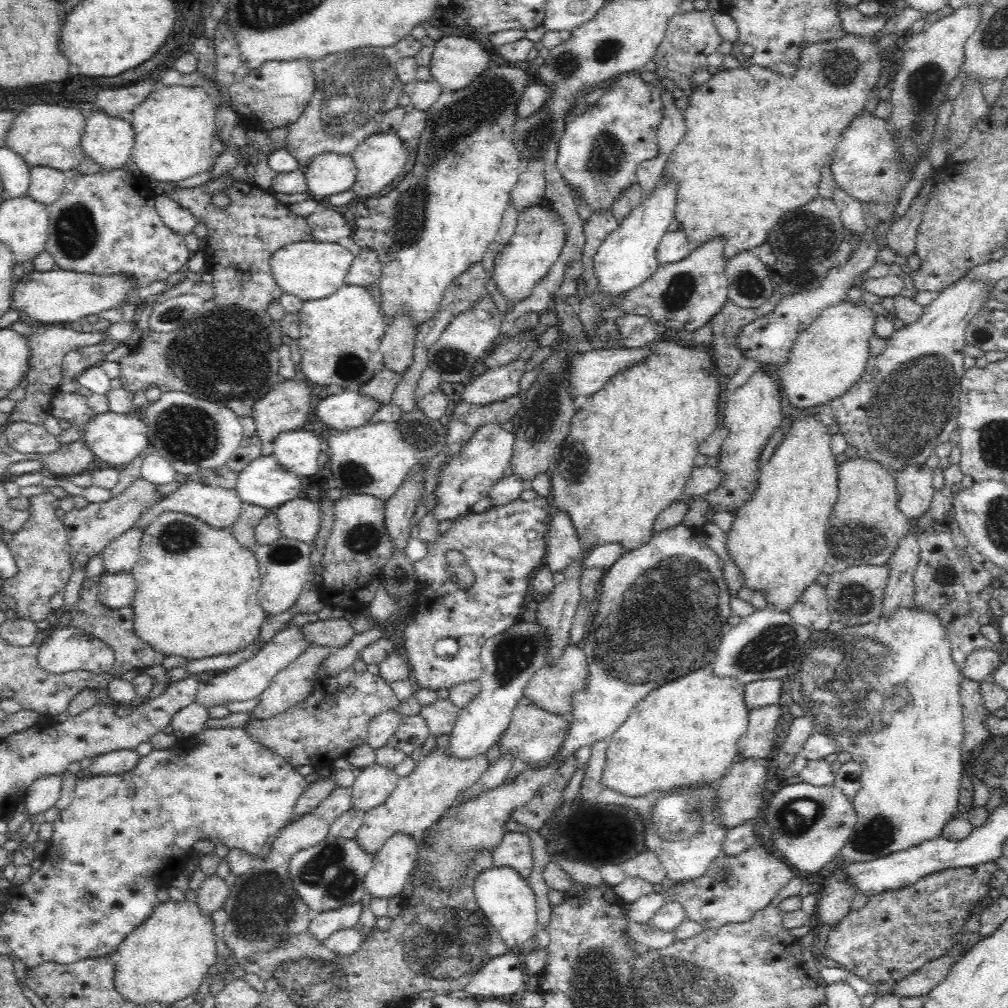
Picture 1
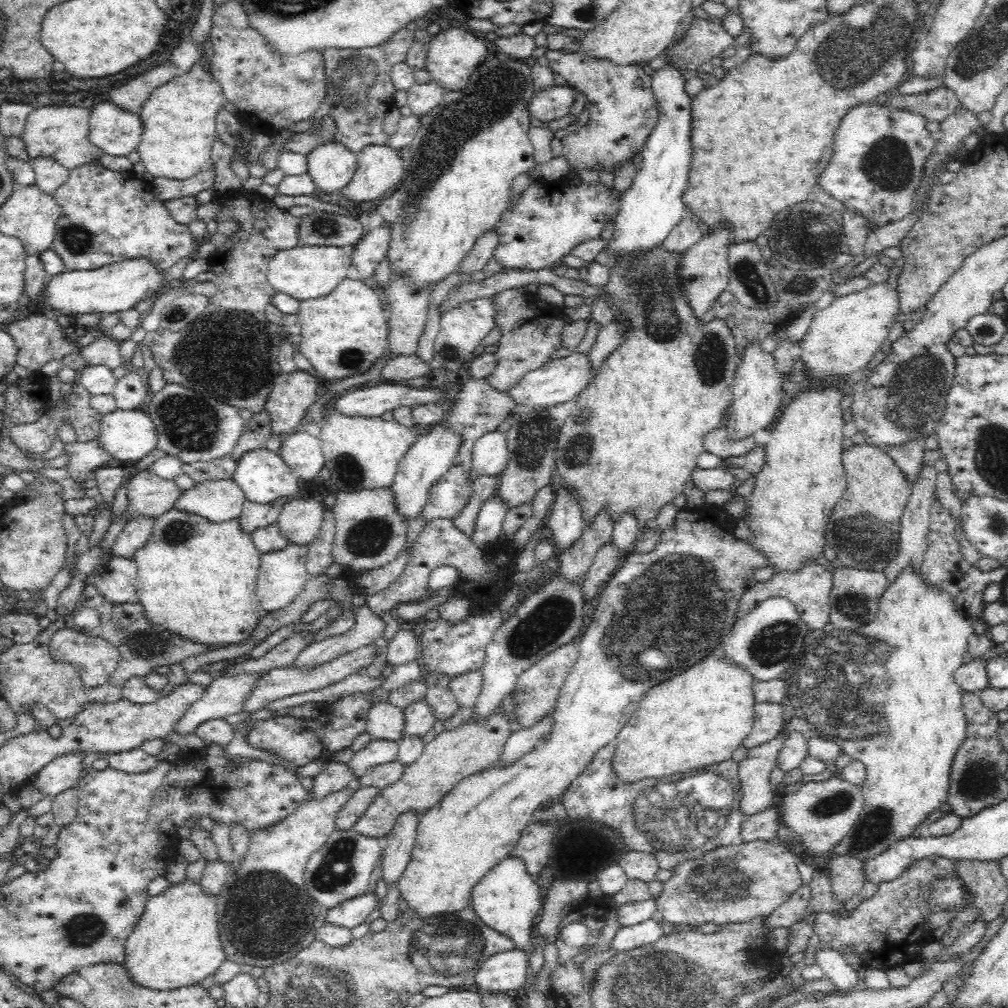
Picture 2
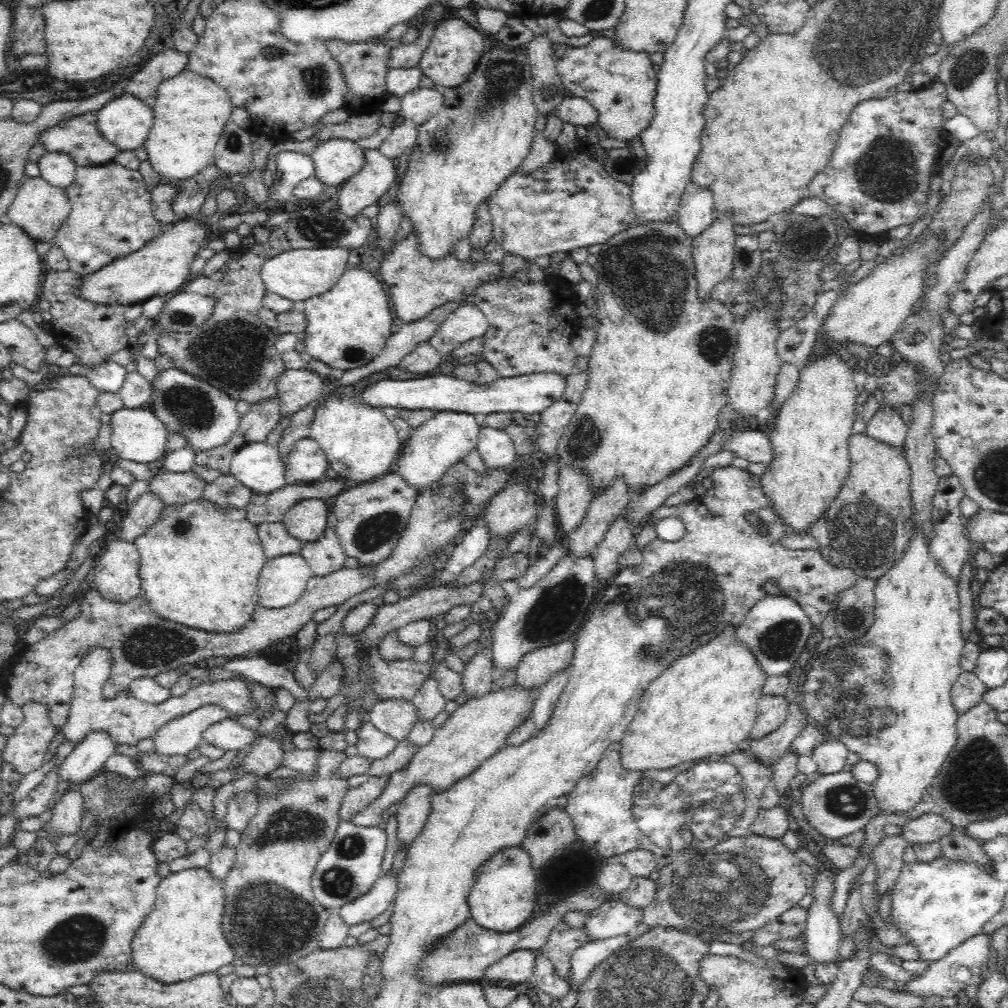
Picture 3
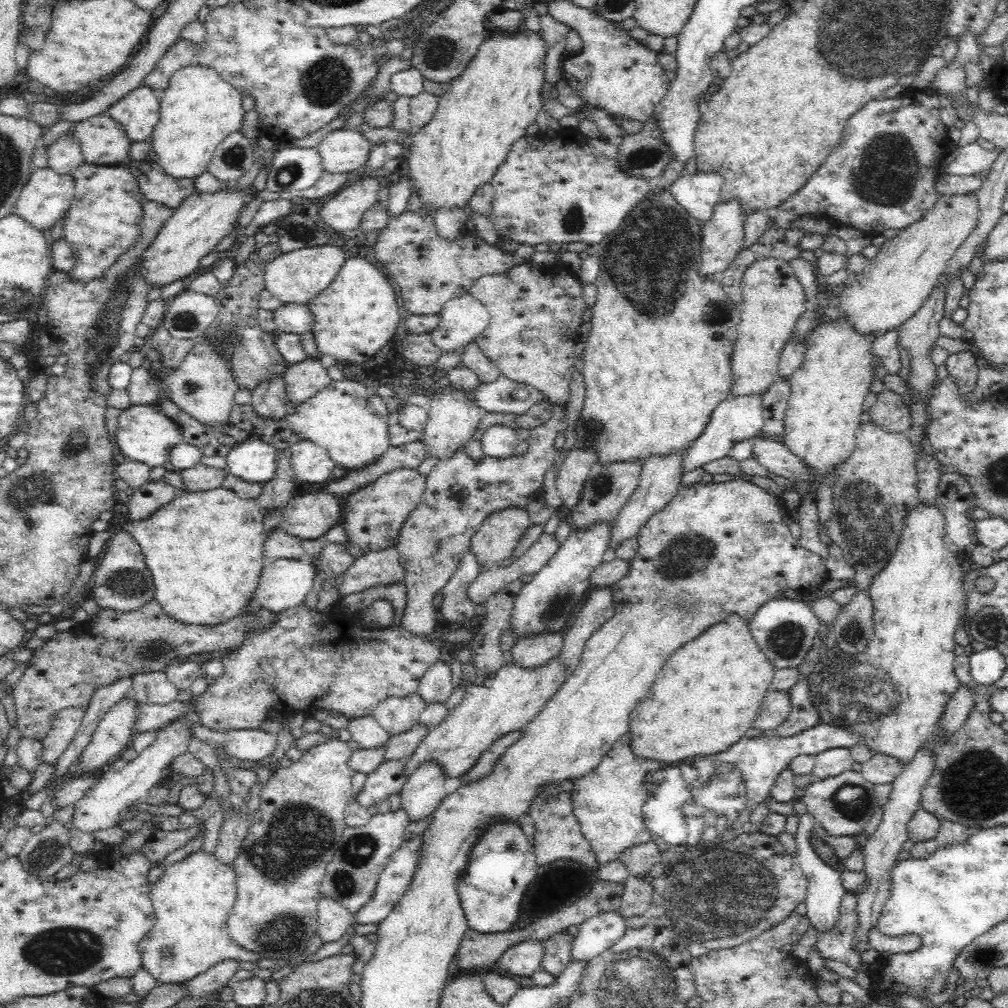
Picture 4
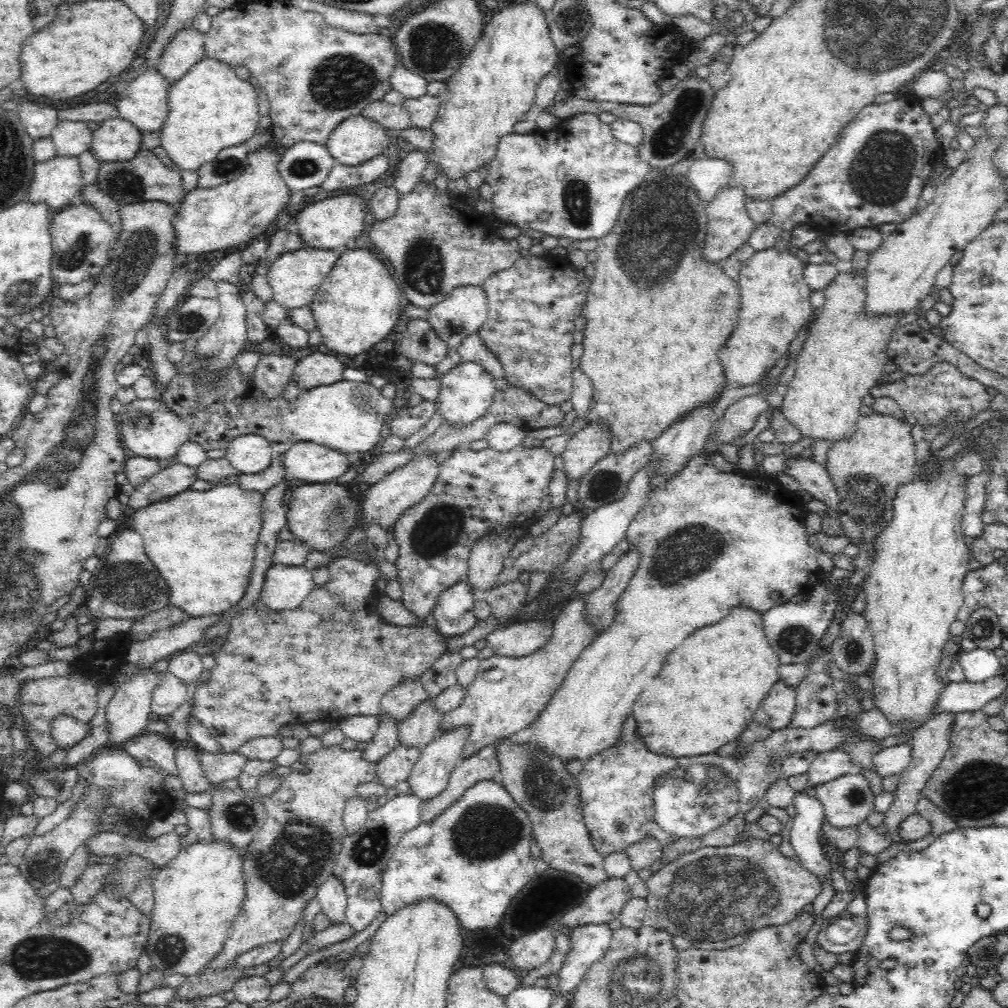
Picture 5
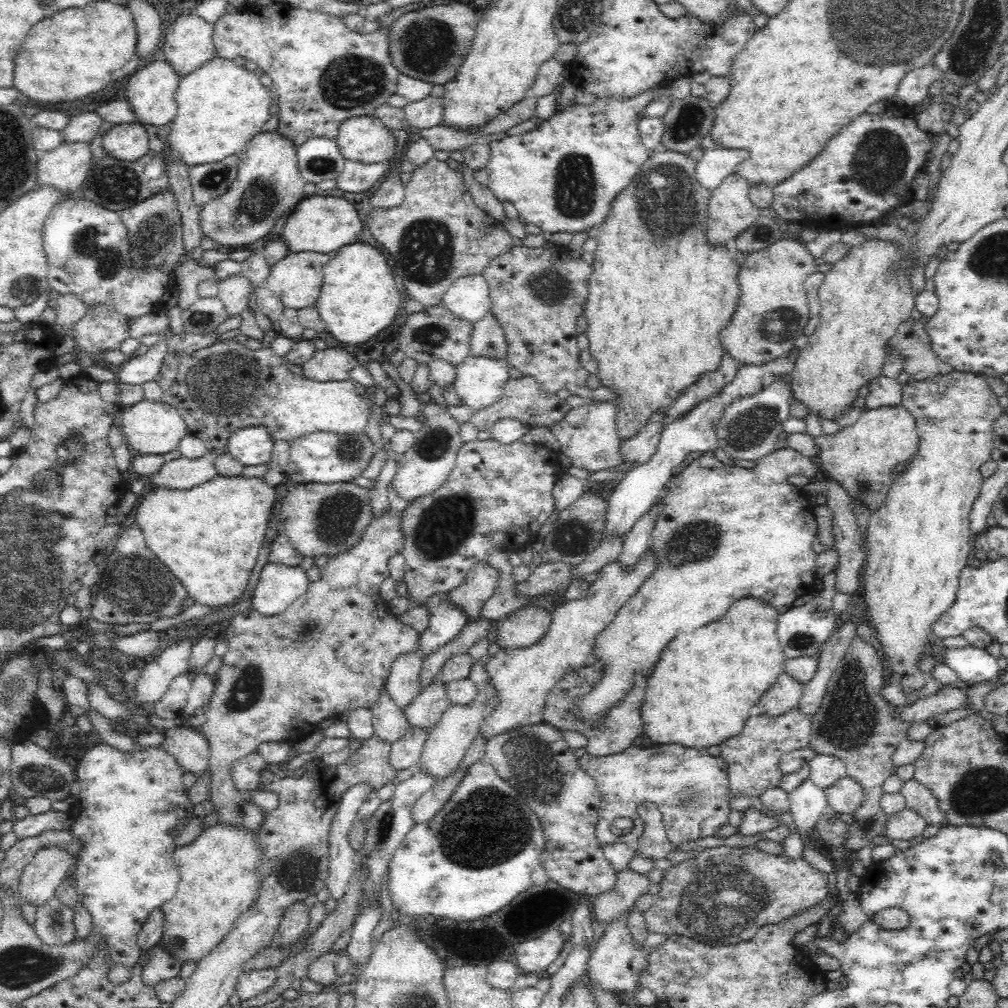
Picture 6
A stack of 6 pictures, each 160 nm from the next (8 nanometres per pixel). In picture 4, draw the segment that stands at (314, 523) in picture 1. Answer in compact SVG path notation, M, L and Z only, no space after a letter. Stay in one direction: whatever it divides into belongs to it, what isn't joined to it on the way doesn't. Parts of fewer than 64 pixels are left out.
M319 490L293 496L282 515L282 528L300 540L318 540L340 524L342 504L338 496Z

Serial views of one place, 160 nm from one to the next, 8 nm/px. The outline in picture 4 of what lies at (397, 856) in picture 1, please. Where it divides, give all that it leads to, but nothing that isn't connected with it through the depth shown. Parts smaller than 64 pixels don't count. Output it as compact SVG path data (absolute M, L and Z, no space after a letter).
M424 760L407 778L401 788L401 807L408 813L410 821L418 822L432 815L447 795L445 774L436 760Z

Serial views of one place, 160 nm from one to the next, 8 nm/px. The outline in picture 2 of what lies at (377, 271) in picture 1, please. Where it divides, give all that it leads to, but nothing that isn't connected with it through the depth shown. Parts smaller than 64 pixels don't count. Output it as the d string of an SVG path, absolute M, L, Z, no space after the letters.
M385 222L372 230L367 229L363 239L354 246L351 262L358 269L362 281L374 274L378 262L388 252L392 233L384 224Z

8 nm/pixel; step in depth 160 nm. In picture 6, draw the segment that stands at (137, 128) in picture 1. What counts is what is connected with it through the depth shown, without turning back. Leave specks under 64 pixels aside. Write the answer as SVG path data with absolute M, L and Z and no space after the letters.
M214 57L196 72L182 77L175 92L177 115L171 123L169 146L190 167L197 164L220 162L228 156L238 156L244 144L262 131L270 116L272 89L266 88L260 80L258 71L249 71L244 66L236 66L230 60Z

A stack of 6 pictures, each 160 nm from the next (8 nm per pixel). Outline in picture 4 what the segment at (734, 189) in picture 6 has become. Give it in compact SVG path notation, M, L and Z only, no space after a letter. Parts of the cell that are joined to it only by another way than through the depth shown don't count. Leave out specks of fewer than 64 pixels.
M737 199L717 203L712 216L702 224L699 273L719 274L734 262L743 248L745 215Z

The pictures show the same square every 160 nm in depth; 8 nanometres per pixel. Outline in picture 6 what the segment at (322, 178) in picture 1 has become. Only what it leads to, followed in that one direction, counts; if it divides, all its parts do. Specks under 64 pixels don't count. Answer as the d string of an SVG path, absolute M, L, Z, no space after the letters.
M358 116L346 119L335 139L346 160L374 164L394 162L396 139L376 116Z

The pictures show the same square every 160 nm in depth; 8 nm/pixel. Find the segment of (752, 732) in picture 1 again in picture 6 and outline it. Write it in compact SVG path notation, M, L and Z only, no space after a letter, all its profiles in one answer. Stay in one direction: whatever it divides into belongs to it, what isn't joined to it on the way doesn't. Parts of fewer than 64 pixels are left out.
M784 670L772 687L760 697L758 708L764 715L780 716L799 706L803 690L804 686Z

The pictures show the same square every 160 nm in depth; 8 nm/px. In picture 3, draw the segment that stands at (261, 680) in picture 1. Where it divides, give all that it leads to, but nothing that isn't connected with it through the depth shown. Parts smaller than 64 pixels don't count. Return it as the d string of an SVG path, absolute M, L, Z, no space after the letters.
M206 705L195 711L169 720L152 736L154 748L148 755L158 757L184 756L202 743L203 732L211 724L228 719L229 712L222 707Z

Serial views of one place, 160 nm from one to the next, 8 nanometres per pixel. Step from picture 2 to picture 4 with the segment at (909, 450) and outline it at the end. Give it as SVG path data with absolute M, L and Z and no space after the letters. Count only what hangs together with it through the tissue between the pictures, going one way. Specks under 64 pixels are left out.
M883 391L869 410L876 424L888 432L906 432L911 427L911 414L896 392Z

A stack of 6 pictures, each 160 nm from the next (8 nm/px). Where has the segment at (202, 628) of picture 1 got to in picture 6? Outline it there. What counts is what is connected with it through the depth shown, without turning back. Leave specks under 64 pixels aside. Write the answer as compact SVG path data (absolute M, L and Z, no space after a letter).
M218 474L208 482L184 490L167 486L152 487L135 510L136 524L144 533L148 549L180 580L190 598L206 606L221 607L237 600L246 590L265 541L274 502L275 487L260 477Z

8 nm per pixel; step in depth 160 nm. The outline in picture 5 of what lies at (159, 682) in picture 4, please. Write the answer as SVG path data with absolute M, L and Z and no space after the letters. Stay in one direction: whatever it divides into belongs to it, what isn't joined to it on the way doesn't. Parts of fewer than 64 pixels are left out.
M166 673L151 698L153 698L151 700L153 717L171 715L180 708L181 704L186 702L188 698L187 685L171 673Z

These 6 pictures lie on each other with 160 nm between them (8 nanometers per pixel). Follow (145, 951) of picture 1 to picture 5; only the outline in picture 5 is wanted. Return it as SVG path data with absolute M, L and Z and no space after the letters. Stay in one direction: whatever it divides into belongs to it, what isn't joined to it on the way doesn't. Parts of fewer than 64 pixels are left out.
M200 840L180 849L178 856L160 868L151 882L155 905L151 931L145 944L152 967L166 976L171 974L196 975L204 966L222 952L223 944L245 899L243 877L243 850L234 848L227 840Z

